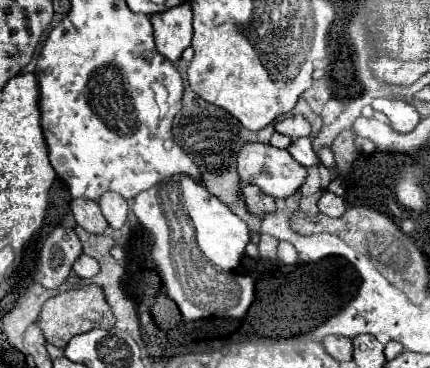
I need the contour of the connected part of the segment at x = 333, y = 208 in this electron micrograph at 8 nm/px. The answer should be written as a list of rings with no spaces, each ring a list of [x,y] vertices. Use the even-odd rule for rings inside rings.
[[[324,192],[318,200],[318,210],[326,216],[342,216],[344,214],[344,198],[342,196],[336,196],[332,192]]]

